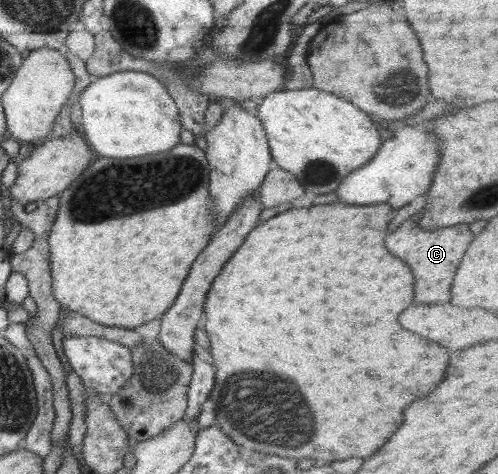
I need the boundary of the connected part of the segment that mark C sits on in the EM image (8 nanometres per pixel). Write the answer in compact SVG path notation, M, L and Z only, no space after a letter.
M419 216L409 218L405 224L401 224L397 230L387 234L385 246L389 252L393 252L397 258L401 258L409 268L413 270L415 276L415 302L419 304L445 304L451 296L451 282L453 276L467 250L467 246L473 240L473 234L468 224L463 224L467 228L465 232L449 232L449 230L437 230L437 232L425 232L417 224Z

